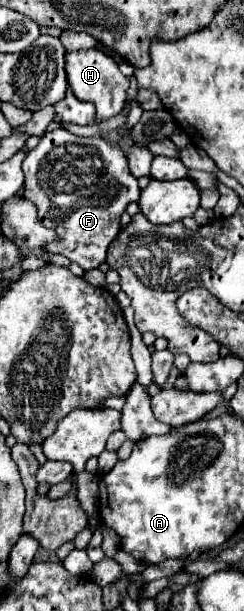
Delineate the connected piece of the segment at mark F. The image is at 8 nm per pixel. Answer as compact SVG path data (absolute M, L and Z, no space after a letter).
M53 129L41 137L31 153L27 153L23 173L23 197L37 205L41 223L59 237L59 241L49 243L45 251L63 255L85 271L97 269L105 261L107 247L121 229L119 221L123 211L129 203L137 201L141 193L121 147L103 137L77 137L65 129Z

